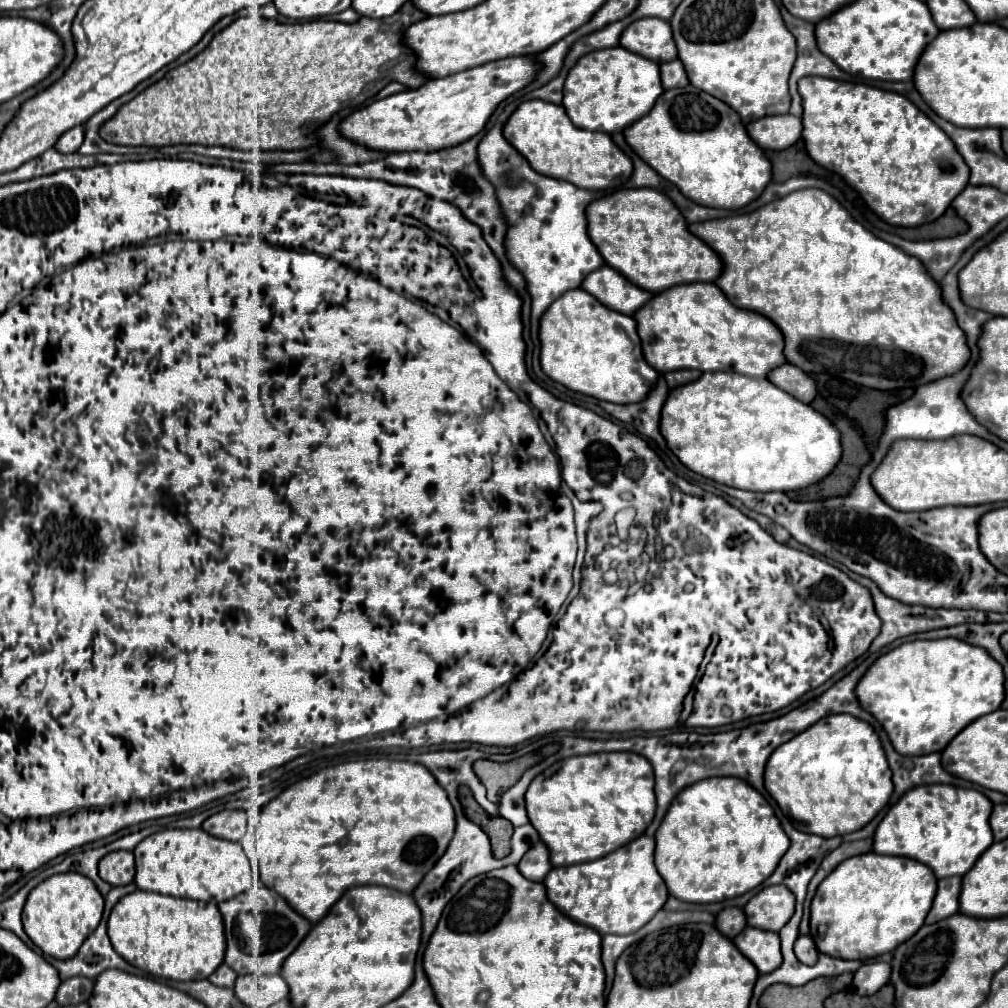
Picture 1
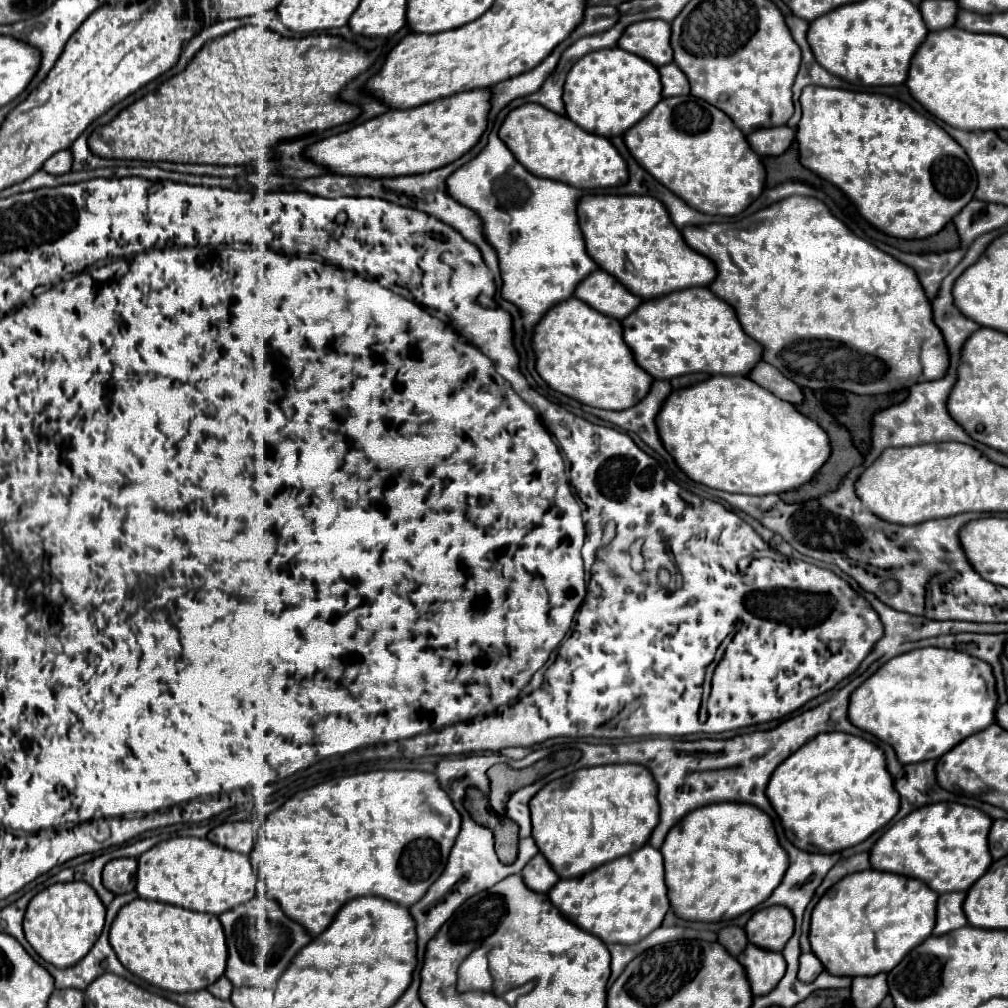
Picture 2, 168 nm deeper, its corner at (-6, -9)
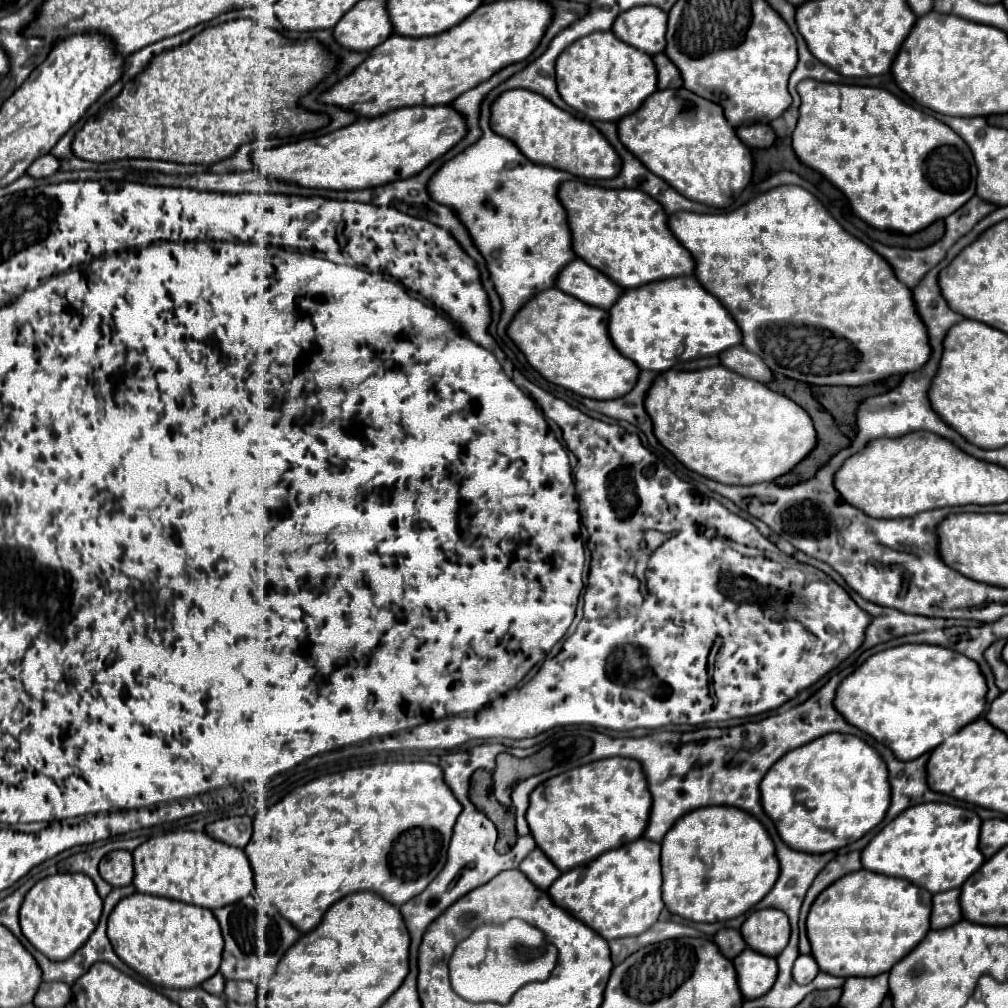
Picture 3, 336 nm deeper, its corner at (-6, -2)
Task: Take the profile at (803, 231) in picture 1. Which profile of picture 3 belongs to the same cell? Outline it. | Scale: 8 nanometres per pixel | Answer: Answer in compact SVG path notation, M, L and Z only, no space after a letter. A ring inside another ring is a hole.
M777 186L771 188L755 198L751 198L747 204L739 206L737 210L725 212L725 214L695 214L695 212L675 212L675 216L669 216L667 226L671 226L673 236L691 252L695 260L695 278L711 292L719 302L727 308L731 318L741 328L743 340L741 344L751 350L753 354L761 356L761 360L771 368L771 372L783 374L793 380L801 380L815 386L861 386L869 382L877 382L895 374L909 374L917 372L931 356L931 346L927 338L927 328L919 320L919 314L915 312L911 290L897 280L891 266L873 252L867 244L845 232L839 222L823 208L823 204L805 188L801 186Z

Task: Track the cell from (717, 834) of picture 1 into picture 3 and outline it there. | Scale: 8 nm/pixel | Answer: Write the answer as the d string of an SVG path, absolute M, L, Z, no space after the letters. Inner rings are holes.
M707 806L707 808L699 808L699 810L693 810L689 814L685 814L683 818L679 818L671 832L665 834L663 842L661 842L661 872L663 872L663 902L665 902L665 908L671 912L671 914L677 914L685 920L691 920L691 922L725 922L725 920L731 920L731 918L737 918L745 912L749 912L759 900L763 900L763 896L773 888L775 880L777 880L777 874L779 874L779 862L775 860L775 846L771 844L771 838L767 834L767 830L763 828L763 824L759 820L755 820L751 814L739 810L739 808L715 808L715 806Z

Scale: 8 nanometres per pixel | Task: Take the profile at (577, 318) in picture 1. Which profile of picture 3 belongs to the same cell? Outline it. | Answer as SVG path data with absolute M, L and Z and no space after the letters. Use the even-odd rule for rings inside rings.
M547 288L519 308L507 326L507 334L545 380L587 398L611 400L631 392L639 368L611 344L607 320L607 310L587 306L557 288Z

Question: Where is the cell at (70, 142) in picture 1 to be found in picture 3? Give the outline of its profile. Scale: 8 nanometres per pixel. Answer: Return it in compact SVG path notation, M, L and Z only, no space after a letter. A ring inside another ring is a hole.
M45 154L45 156L37 158L37 160L29 166L27 174L29 174L31 178L47 178L47 176L55 174L57 170L59 170L59 160L57 160L55 156L51 156L51 154Z

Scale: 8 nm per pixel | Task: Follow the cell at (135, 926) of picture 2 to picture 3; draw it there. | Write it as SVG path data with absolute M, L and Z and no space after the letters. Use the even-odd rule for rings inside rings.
M139 892L123 898L109 914L107 936L115 954L129 968L167 988L195 988L211 978L221 964L223 938L213 912L169 898Z

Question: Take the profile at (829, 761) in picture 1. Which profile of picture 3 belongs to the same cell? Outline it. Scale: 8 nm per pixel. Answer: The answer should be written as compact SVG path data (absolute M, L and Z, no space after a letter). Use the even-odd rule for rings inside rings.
M837 732L813 740L803 748L787 752L783 760L779 760L761 782L761 806L773 820L779 836L785 840L787 846L811 854L839 850L859 840L863 834L867 834L883 820L889 808L889 800L891 788L887 780L887 768L881 756L859 736Z

